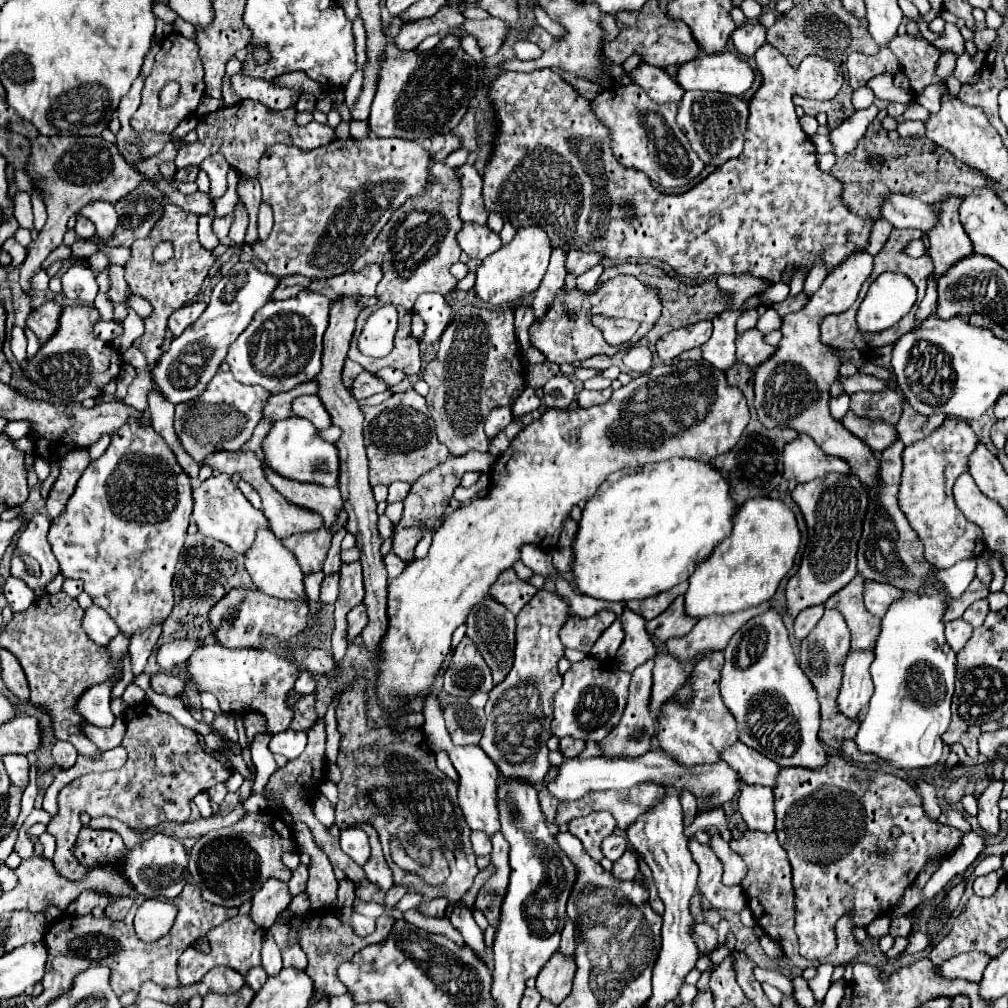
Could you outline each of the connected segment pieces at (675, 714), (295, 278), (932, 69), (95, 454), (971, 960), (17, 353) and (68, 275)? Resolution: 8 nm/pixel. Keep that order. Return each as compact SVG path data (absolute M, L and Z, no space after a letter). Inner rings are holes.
M712 653L704 661L694 667L692 673L692 691L696 691L696 699L692 699L692 707L676 707L676 703L662 703L658 715L658 745L674 757L674 761L692 769L698 765L710 765L718 761L718 753L722 747L728 747L738 741L736 719L730 709L724 705L718 683L720 671L724 667L724 655Z
M292 275L292 277L286 277L286 279L280 279L276 289L272 291L272 301L284 301L284 299L290 299L294 297L296 293L300 293L302 289L308 287L308 279L304 279L302 275Z
M912 37L894 39L890 49L900 59L914 93L922 93L922 89L930 83L940 83L940 79L936 77L936 61L940 57L940 51L934 49L928 41L918 41Z
M104 435L104 439L100 439L100 441L96 441L92 447L88 447L90 459L92 459L92 461L94 461L94 459L98 459L98 457L108 449L108 445L110 445L110 437L108 437L108 435Z
M978 951L960 953L960 955L944 961L940 967L936 967L936 975L942 979L948 979L948 981L966 979L966 981L978 983L982 979L982 973L984 973L988 961L990 961L990 957L986 953L978 953Z
M14 327L12 329L12 353L16 357L18 363L24 363L26 359L26 335L22 331L22 327Z
M76 263L60 279L62 279L62 293L68 299L78 303L94 303L98 295L98 283L88 267Z

